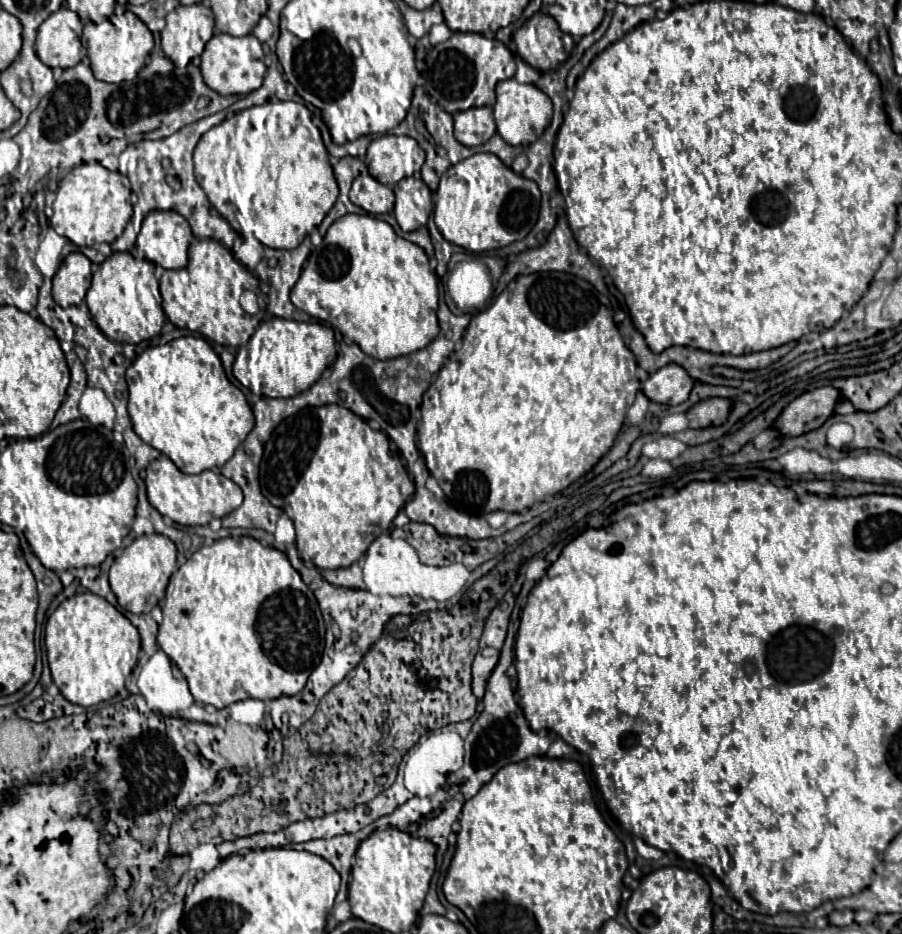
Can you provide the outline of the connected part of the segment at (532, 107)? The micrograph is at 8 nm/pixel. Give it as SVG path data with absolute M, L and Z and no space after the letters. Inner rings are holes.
M509 78L497 84L497 102L493 106L493 112L497 132L505 142L511 146L529 146L529 142L535 142L547 128L549 118L553 116L553 104L533 84L519 84L515 78Z

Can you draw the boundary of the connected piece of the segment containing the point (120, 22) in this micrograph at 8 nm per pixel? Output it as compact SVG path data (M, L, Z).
M126 11L121 16L111 15L101 24L85 24L81 42L91 60L91 70L95 78L101 82L119 84L125 80L133 80L137 72L145 66L145 60L153 48L153 34L134 13Z

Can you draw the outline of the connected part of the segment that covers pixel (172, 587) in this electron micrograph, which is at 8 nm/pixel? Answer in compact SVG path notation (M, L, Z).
M221 538L215 540L211 546L201 546L169 580L169 586L165 590L165 598L161 602L163 610L163 622L159 624L159 636L157 644L159 648L171 658L171 662L177 664L177 668L183 672L185 680L189 682L189 690L199 704L211 704L215 708L225 708L233 702L257 698L257 700L275 700L281 696L295 696L305 688L305 682L309 674L319 666L323 650L325 650L325 622L319 610L319 604L315 600L315 594L309 590L309 586L301 580L301 574L289 564L287 556L271 546L263 546L253 538Z

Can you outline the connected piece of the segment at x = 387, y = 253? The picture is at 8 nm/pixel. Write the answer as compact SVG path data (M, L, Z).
M345 214L343 218L339 218L325 234L323 238L323 244L317 246L313 250L313 254L307 258L307 264L301 272L301 278L297 280L297 286L293 286L291 290L291 302L307 312L313 319L321 322L329 322L333 328L337 328L343 336L343 341L346 344L357 344L361 346L361 350L365 350L365 354L377 358L377 360L389 360L389 358L397 358L397 356L405 356L405 354L411 354L415 350L421 350L425 348L437 334L439 334L439 324L437 324L437 300L439 300L439 288L437 288L437 276L433 274L433 270L429 268L429 260L427 260L427 254L413 242L407 242L405 238L399 238L395 234L395 230L378 219L376 216L370 214Z

